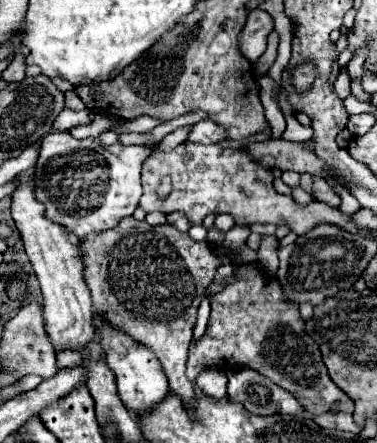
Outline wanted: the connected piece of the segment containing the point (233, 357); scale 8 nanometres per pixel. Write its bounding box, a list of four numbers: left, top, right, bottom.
[186,263,354,415]

